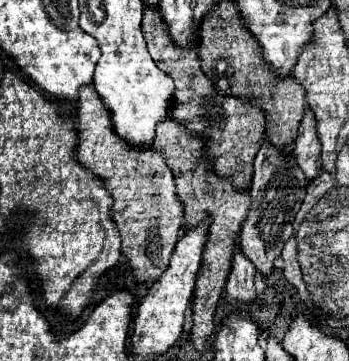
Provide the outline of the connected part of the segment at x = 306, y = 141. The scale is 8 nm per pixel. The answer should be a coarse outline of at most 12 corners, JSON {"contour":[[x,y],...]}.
{"contour":[[307,108],[299,124],[295,154],[307,180],[319,164],[315,116]]}

